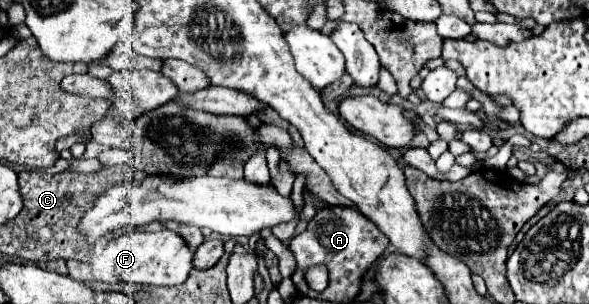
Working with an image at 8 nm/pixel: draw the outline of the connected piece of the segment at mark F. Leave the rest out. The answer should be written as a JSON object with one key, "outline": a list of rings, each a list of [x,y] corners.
{"outline":[[[133,229],[125,235],[114,239],[114,232],[107,235],[107,247],[91,261],[93,267],[93,279],[105,281],[105,283],[145,283],[145,285],[181,285],[189,277],[189,271],[193,269],[193,257],[195,251],[179,237],[177,233],[171,233],[169,229],[161,231],[139,231]]]}

